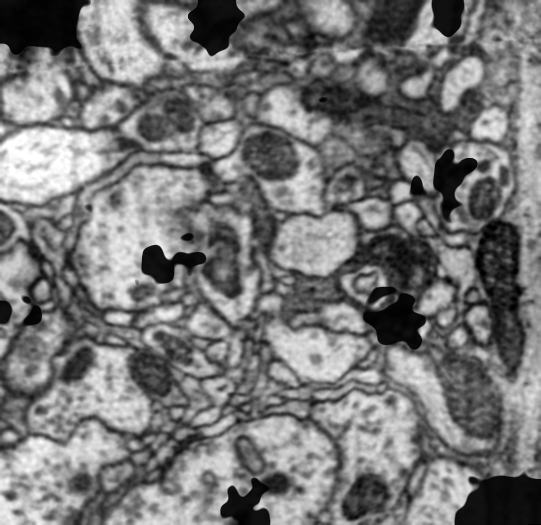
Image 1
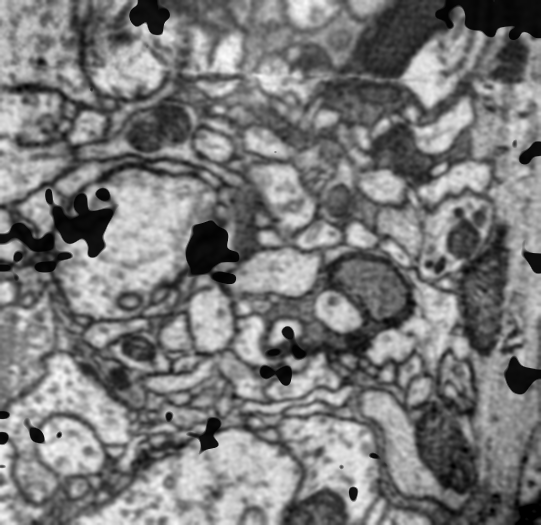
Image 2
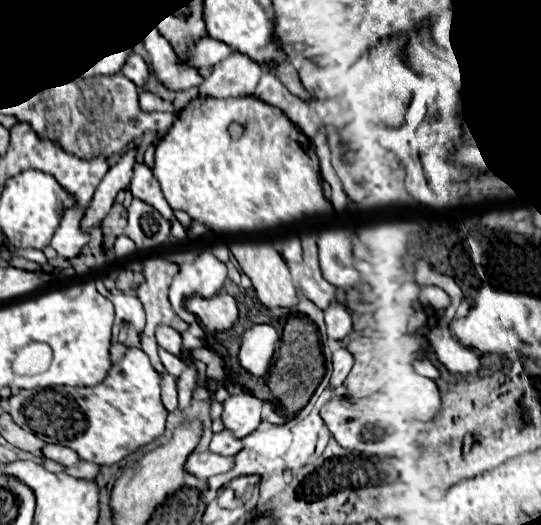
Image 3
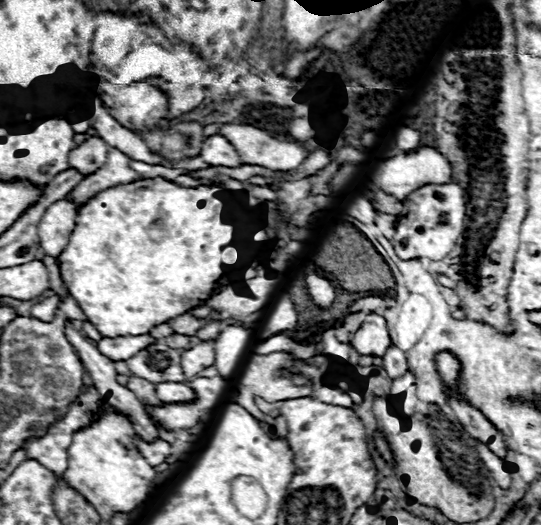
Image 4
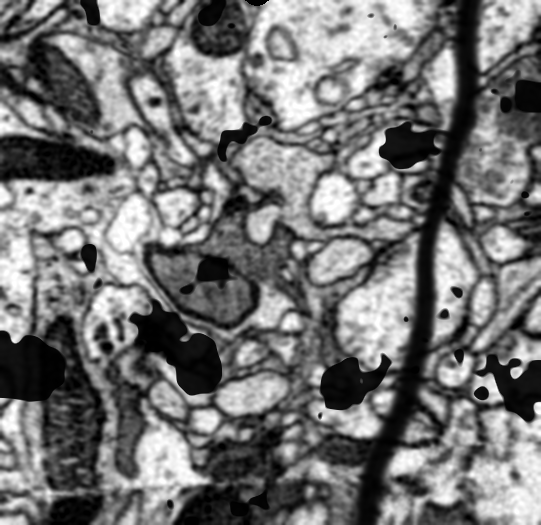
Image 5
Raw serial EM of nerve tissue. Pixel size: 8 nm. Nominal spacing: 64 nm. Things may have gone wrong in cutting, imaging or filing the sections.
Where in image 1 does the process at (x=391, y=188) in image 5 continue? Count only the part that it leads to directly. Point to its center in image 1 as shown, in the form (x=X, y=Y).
(x=203, y=322)

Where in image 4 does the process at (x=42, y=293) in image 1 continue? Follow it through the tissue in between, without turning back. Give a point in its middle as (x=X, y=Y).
(x=1, y=317)

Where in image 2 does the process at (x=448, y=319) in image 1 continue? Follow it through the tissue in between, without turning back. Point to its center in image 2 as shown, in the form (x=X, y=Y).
(x=414, y=367)

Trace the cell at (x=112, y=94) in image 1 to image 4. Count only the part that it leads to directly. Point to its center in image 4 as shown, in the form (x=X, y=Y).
(x=88, y=158)

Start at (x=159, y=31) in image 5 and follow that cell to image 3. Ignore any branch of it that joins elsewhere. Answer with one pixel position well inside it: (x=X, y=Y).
(x=58, y=454)

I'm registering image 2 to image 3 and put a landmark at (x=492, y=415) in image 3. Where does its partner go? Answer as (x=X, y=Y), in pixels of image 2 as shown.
(x=502, y=127)

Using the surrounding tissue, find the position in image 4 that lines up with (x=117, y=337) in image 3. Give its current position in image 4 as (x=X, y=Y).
(x=260, y=418)

